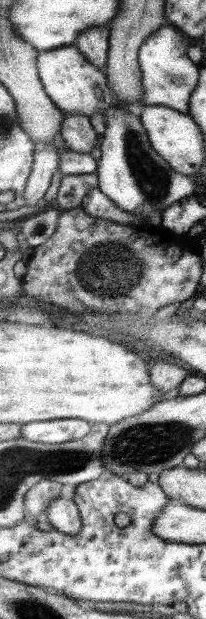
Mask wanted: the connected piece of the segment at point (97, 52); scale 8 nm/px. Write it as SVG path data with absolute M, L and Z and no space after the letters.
M96 26L86 30L75 44L91 64L105 73L108 72L111 29L109 26Z

